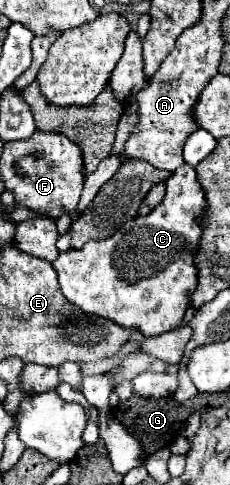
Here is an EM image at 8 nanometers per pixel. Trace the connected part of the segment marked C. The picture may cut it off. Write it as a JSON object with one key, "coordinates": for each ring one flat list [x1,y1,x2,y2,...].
{"coordinates":[[180,166,168,180,166,180,166,196,164,200,148,214,136,216,128,220,116,234,108,240,90,240,80,250,62,252,54,260,54,270,58,272,58,282,62,294,84,310,86,314,108,318,120,326,136,326,144,336,158,336,172,328,178,328,184,320,188,310,188,294,196,288,196,268,194,268,194,252,198,250,200,226,198,216,204,212,204,192,196,180,196,172,192,166]]}

